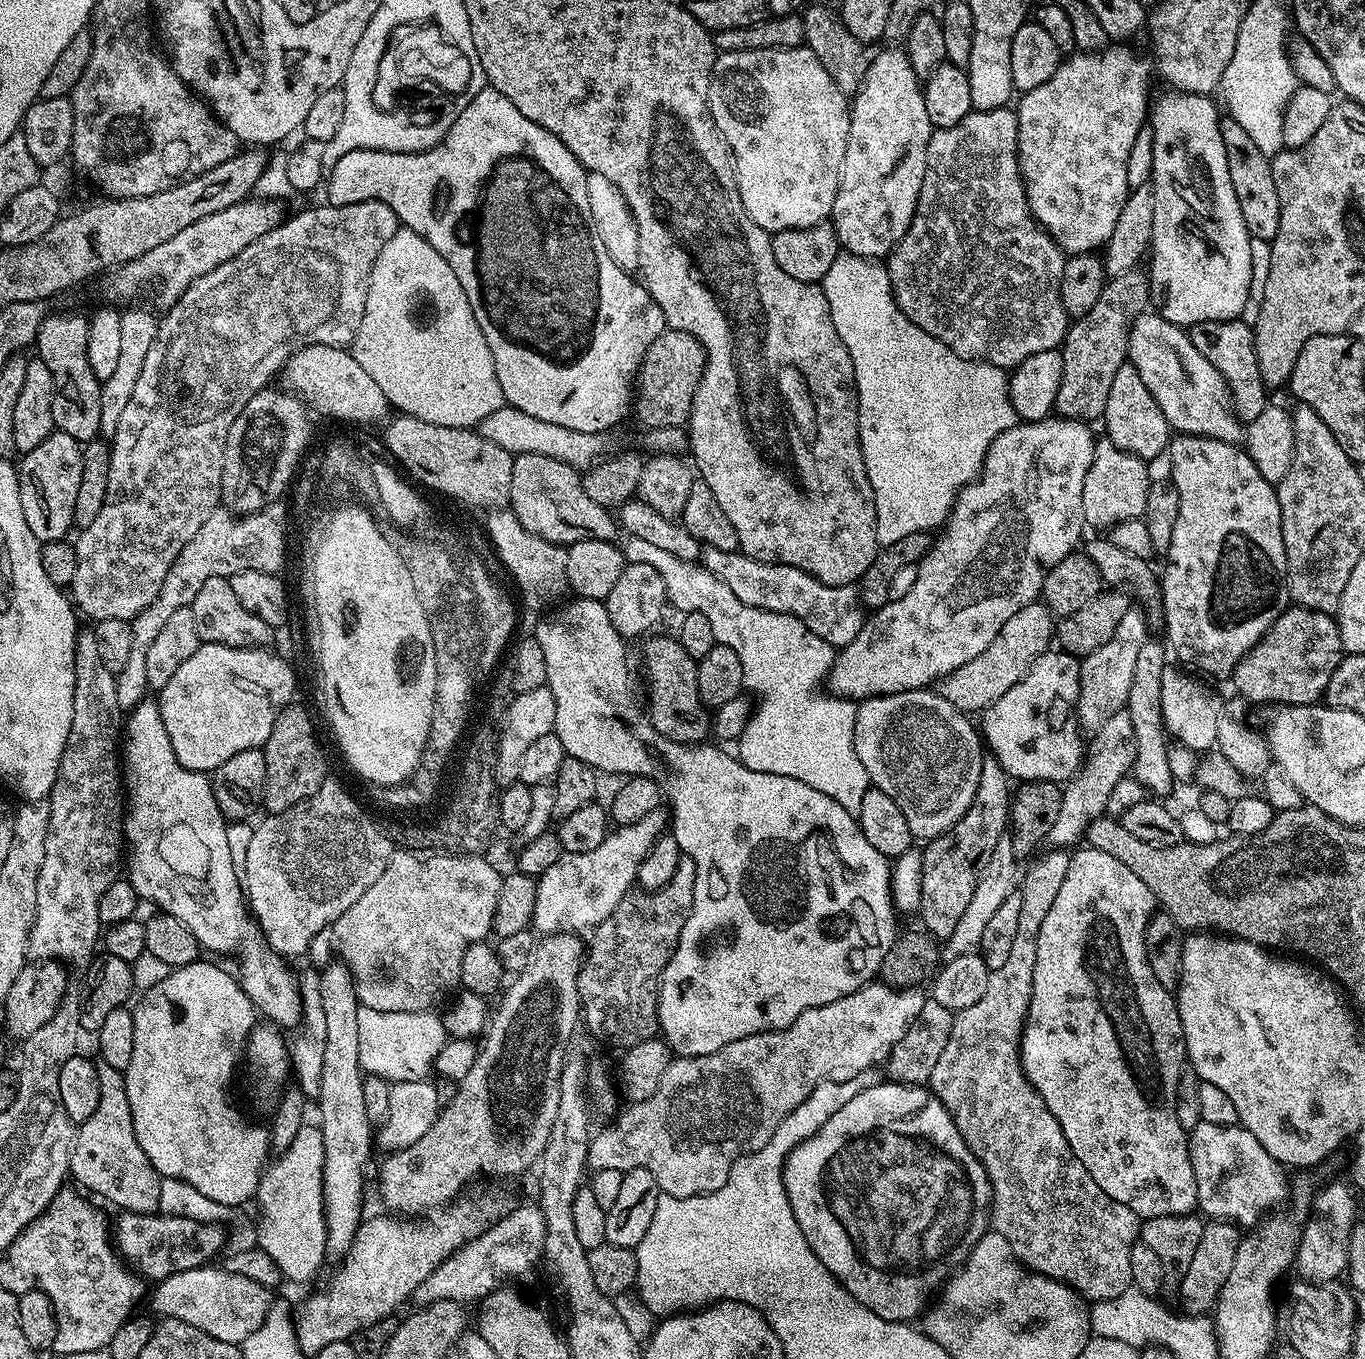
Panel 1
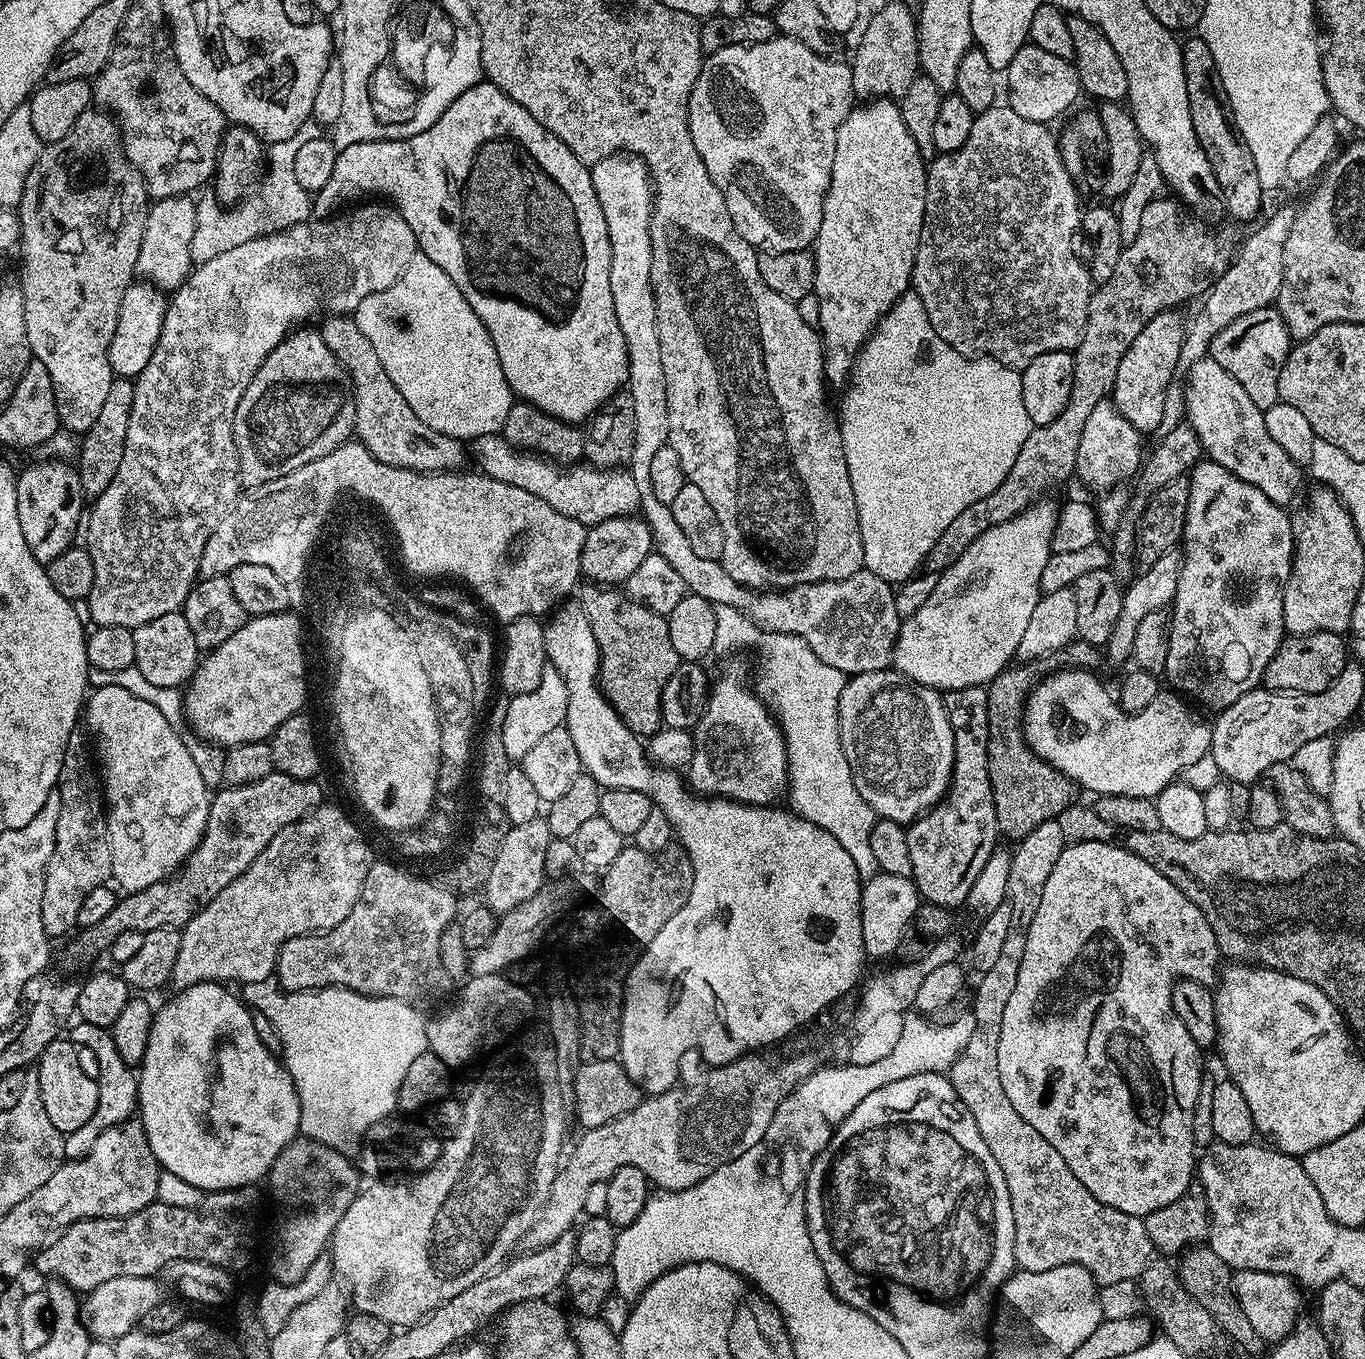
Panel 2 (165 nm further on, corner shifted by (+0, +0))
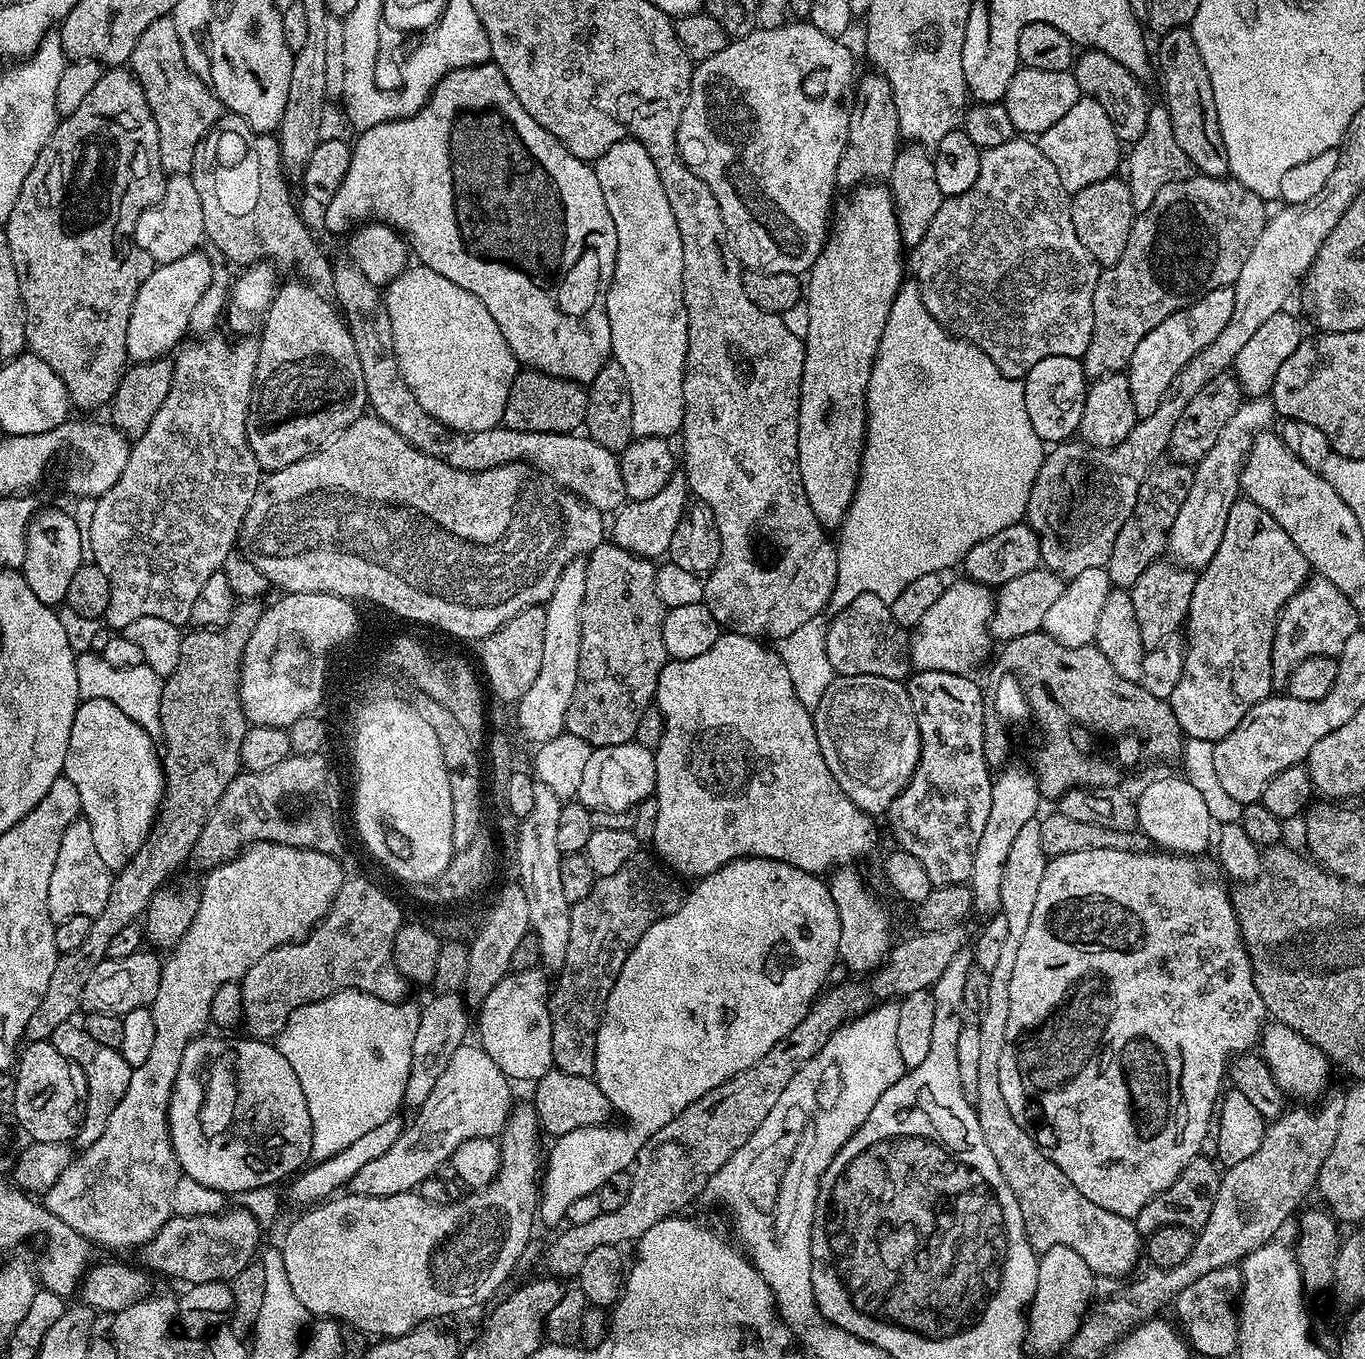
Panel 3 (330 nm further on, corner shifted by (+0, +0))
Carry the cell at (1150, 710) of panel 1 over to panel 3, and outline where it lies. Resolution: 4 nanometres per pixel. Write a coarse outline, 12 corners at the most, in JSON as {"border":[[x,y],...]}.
{"border":[[1161,558],[1130,591],[1145,650],[1185,627],[1197,573]]}

